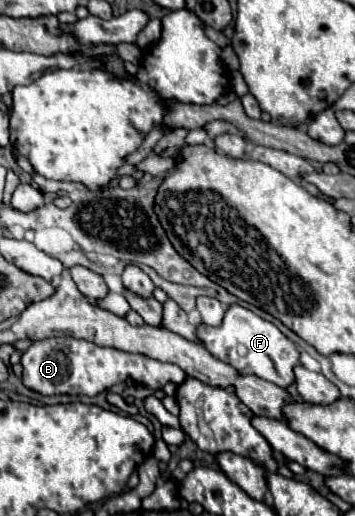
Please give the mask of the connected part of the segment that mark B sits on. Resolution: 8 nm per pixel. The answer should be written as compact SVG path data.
M48 338L48 342L32 342L22 354L24 366L24 386L52 396L52 394L78 394L78 396L96 396L98 392L110 390L114 384L120 384L132 378L136 384L146 384L154 390L162 388L168 382L182 384L188 376L178 366L168 362L156 362L144 354L130 354L116 348L96 346L94 342L84 342L80 338Z

